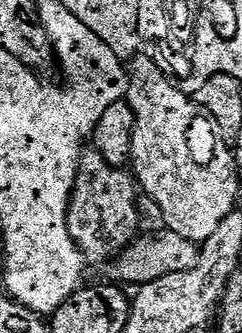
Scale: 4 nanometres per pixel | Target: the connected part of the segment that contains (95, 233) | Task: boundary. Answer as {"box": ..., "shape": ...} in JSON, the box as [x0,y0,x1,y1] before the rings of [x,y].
{"box":[67,148,140,263],"shape":[[[94,148],[88,149],[77,162],[75,186],[71,189],[71,203],[67,205],[67,227],[75,246],[82,252],[84,259],[106,263],[120,250],[135,241],[140,233],[139,208],[137,205],[137,182],[126,169],[115,169],[105,162],[103,156]]]}

